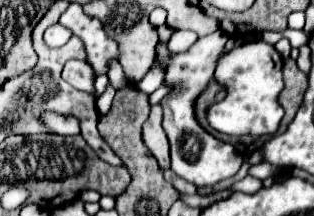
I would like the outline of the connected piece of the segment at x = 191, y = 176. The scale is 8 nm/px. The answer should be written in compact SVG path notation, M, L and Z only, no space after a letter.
M217 30L209 36L199 38L191 46L191 50L167 60L165 82L175 84L175 90L161 100L161 106L163 106L163 128L171 144L171 170L183 180L195 184L197 188L215 186L217 182L235 176L243 164L243 158L235 152L231 144L225 144L213 138L197 124L195 112L193 112L193 102L201 94L201 90L207 86L209 78L213 78L217 56L221 54L227 40L229 40L229 34L225 34L223 30Z

